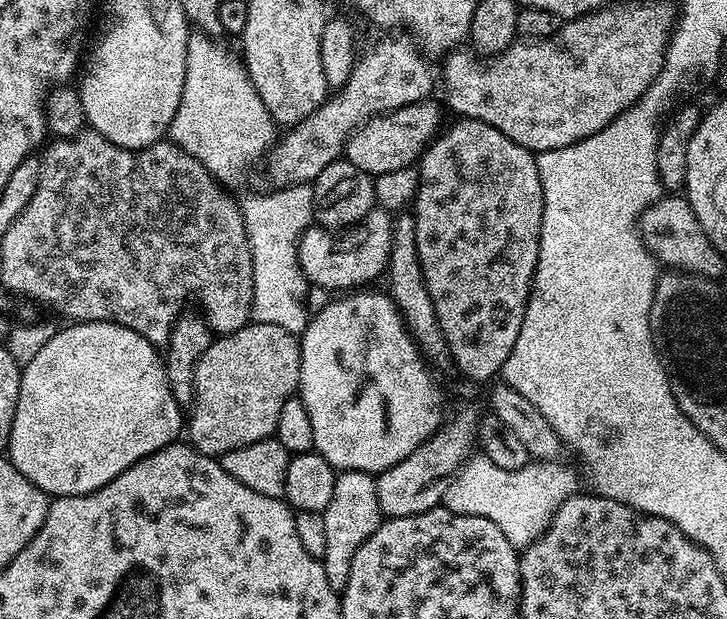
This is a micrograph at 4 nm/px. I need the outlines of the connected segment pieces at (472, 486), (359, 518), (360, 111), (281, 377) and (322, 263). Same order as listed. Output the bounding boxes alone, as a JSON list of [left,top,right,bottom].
[[442,454,576,550],[322,471,382,593],[267,34,432,189],[186,322,300,458],[296,206,393,290]]

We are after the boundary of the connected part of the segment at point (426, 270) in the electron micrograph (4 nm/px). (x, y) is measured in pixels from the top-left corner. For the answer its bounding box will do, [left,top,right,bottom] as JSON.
[414,118,544,381]

